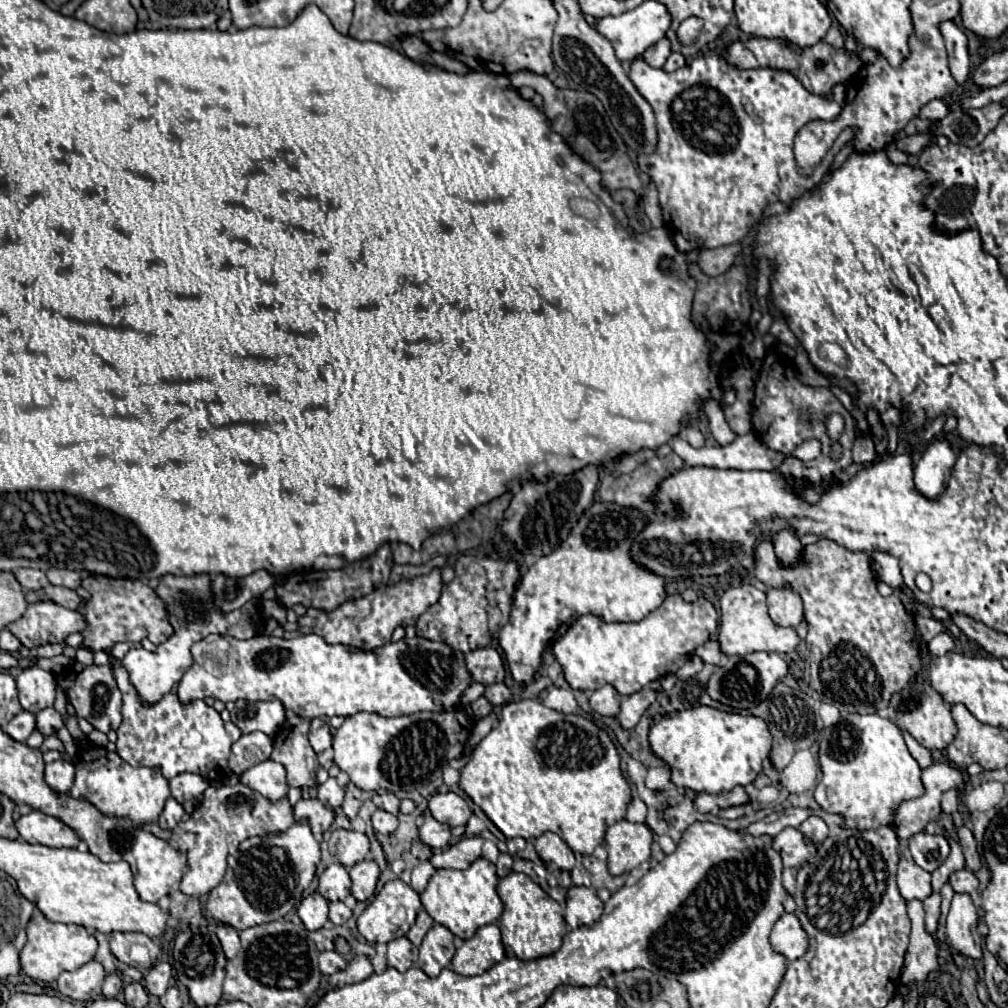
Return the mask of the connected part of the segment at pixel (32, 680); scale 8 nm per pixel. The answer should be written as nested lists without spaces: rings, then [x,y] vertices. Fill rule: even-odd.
[[[41,667],[23,669],[17,677],[17,691],[23,709],[39,713],[55,703],[55,677]]]

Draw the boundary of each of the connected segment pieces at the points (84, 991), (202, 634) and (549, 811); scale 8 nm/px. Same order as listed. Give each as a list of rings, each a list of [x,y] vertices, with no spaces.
[[[95,959],[79,967],[77,971],[65,971],[57,979],[57,989],[61,995],[73,1001],[91,1001],[101,995],[101,985],[105,979],[105,969]]]
[[[165,575],[161,579],[159,587],[157,587],[157,595],[163,597],[163,601],[167,605],[167,611],[171,615],[171,625],[175,627],[175,633],[171,635],[171,639],[167,639],[167,643],[161,643],[155,653],[149,653],[143,647],[139,647],[139,649],[129,649],[127,655],[121,659],[121,665],[127,669],[129,681],[135,687],[143,705],[153,705],[153,703],[161,701],[163,695],[173,691],[173,687],[179,683],[179,679],[183,677],[183,673],[191,665],[189,649],[195,641],[201,641],[211,633],[229,635],[229,637],[235,637],[235,639],[251,639],[259,633],[259,627],[263,623],[257,599],[249,601],[247,605],[243,605],[237,611],[231,611],[231,613],[223,615],[213,605],[209,575],[193,575],[193,577]]]
[[[527,699],[503,705],[497,727],[483,737],[471,759],[463,765],[459,787],[507,839],[535,839],[551,831],[581,855],[591,855],[603,843],[609,819],[613,817],[613,823],[621,821],[631,801],[631,787],[621,775],[617,749],[601,727],[583,715],[563,715],[547,709],[541,701]]]

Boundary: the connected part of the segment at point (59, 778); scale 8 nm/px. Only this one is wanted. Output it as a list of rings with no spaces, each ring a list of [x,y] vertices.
[[[63,759],[45,765],[45,783],[55,793],[69,793],[75,779],[75,767]]]

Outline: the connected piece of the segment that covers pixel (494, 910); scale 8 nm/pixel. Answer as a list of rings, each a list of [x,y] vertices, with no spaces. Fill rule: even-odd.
[[[479,857],[465,871],[437,869],[427,889],[421,893],[421,903],[435,923],[447,927],[459,939],[469,939],[475,935],[479,927],[497,923],[497,919],[503,913],[503,901],[497,895],[497,883],[499,883],[499,877],[495,873],[495,865]]]

